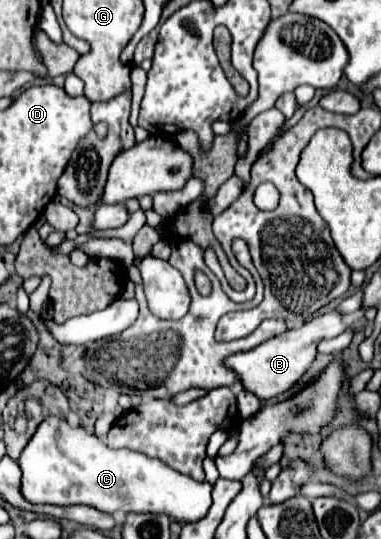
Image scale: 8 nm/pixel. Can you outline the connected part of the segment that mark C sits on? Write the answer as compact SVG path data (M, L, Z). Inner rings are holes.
M55 416L45 418L39 424L39 430L25 446L19 458L19 468L23 472L21 478L21 494L31 504L55 504L55 506L69 506L69 504L87 504L107 514L113 512L155 512L155 514L169 514L181 522L195 522L205 518L207 510L211 508L211 484L209 482L195 482L175 470L163 466L157 458L147 458L139 452L129 450L111 450L105 442L97 436L87 434L83 428L71 428L65 420Z

